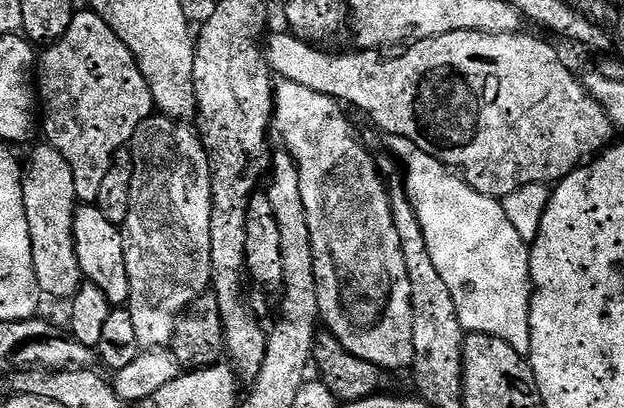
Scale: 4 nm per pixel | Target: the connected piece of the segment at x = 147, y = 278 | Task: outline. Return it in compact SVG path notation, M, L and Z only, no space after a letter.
M157 113L143 121L139 129L135 129L131 140L131 154L133 157L133 176L131 177L131 197L129 198L129 212L127 221L123 224L125 236L125 256L127 257L127 277L129 278L129 302L131 322L135 325L135 334L139 336L139 345L142 349L165 349L170 346L176 323L182 314L197 298L210 290L213 274L211 273L211 173L209 172L209 158L205 147L201 144L201 136L192 126L176 119L166 119Z

